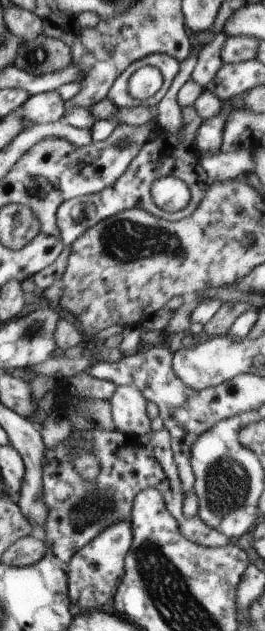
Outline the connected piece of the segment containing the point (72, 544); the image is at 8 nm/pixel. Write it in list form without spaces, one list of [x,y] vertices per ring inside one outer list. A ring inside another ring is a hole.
[[[97,427],[75,431],[70,437],[50,447],[44,445],[44,456],[46,461],[42,466],[40,496],[48,513],[42,526],[44,536],[41,537],[61,562],[66,563],[82,546],[116,522],[121,522],[122,519],[130,522],[133,499],[138,492],[145,489],[155,489],[161,493],[166,509],[175,517],[180,533],[187,540],[204,547],[218,547],[231,542],[224,534],[209,528],[197,515],[187,518],[183,514],[180,478],[170,449],[170,436],[164,428],[158,431],[149,430],[141,437],[125,437],[117,432],[106,432]],[[80,441],[90,443],[90,450],[100,466],[99,472],[91,480],[84,479],[70,463],[70,455],[76,450]]]

